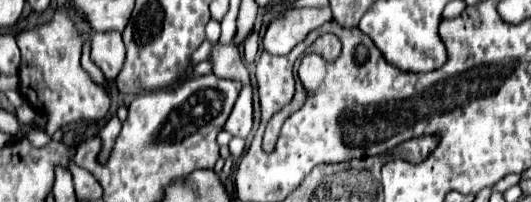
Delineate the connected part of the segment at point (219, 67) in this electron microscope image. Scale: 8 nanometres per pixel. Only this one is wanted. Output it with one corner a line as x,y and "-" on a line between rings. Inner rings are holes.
215,44
213,52
211,52
211,60
213,60
215,76
227,78
227,80
237,80
243,86
249,84
249,72
247,72
247,66
239,54
239,48

